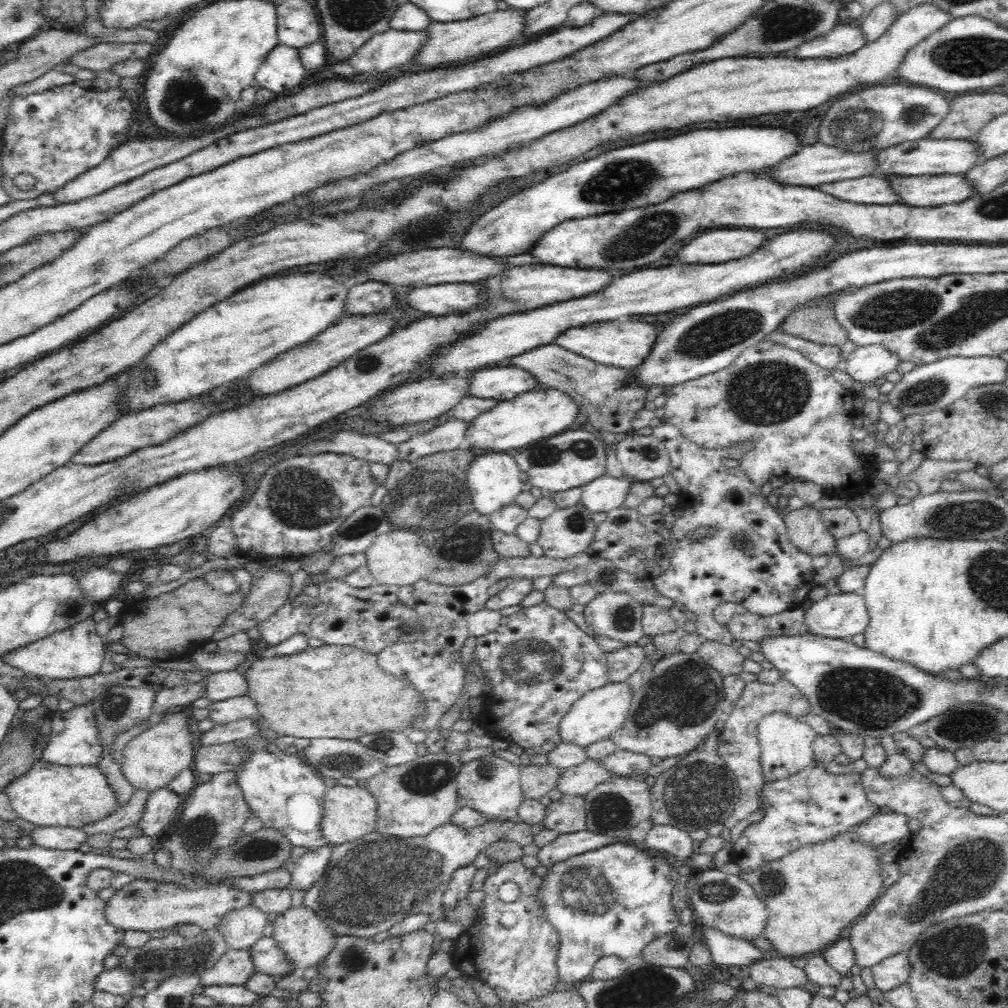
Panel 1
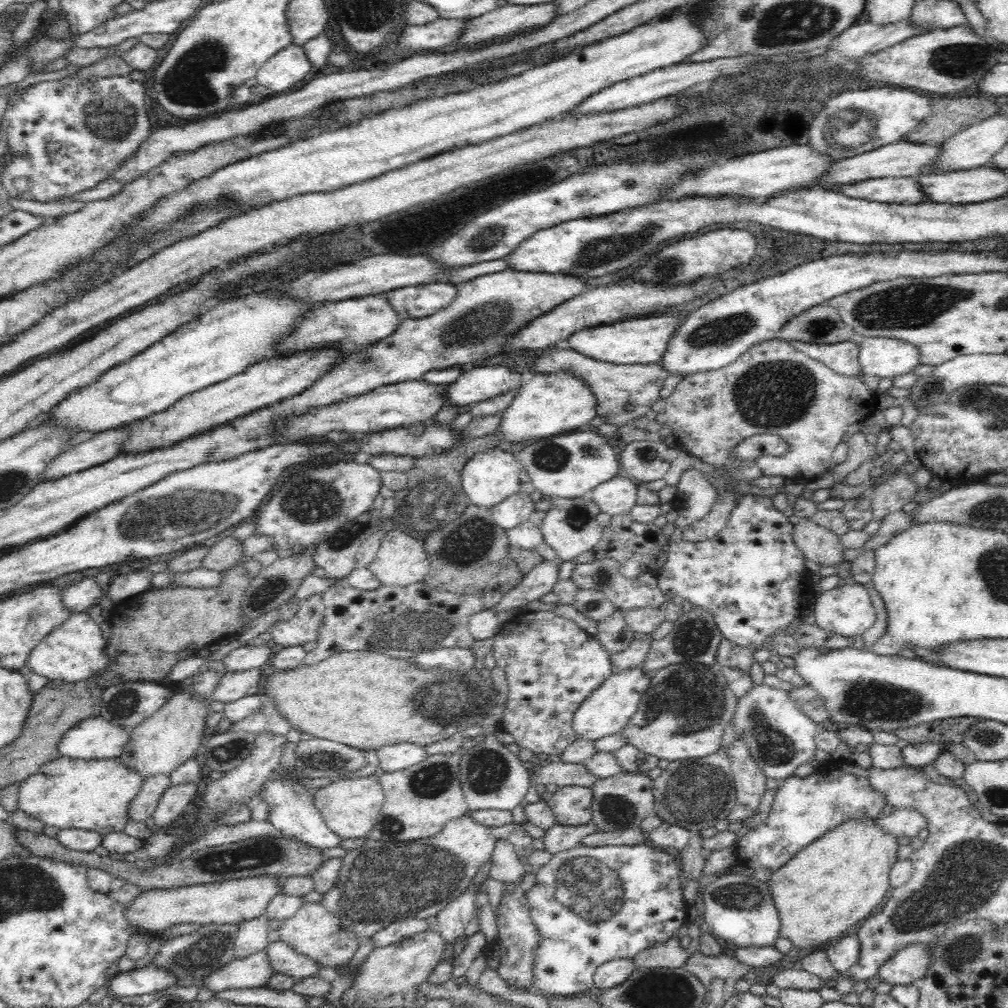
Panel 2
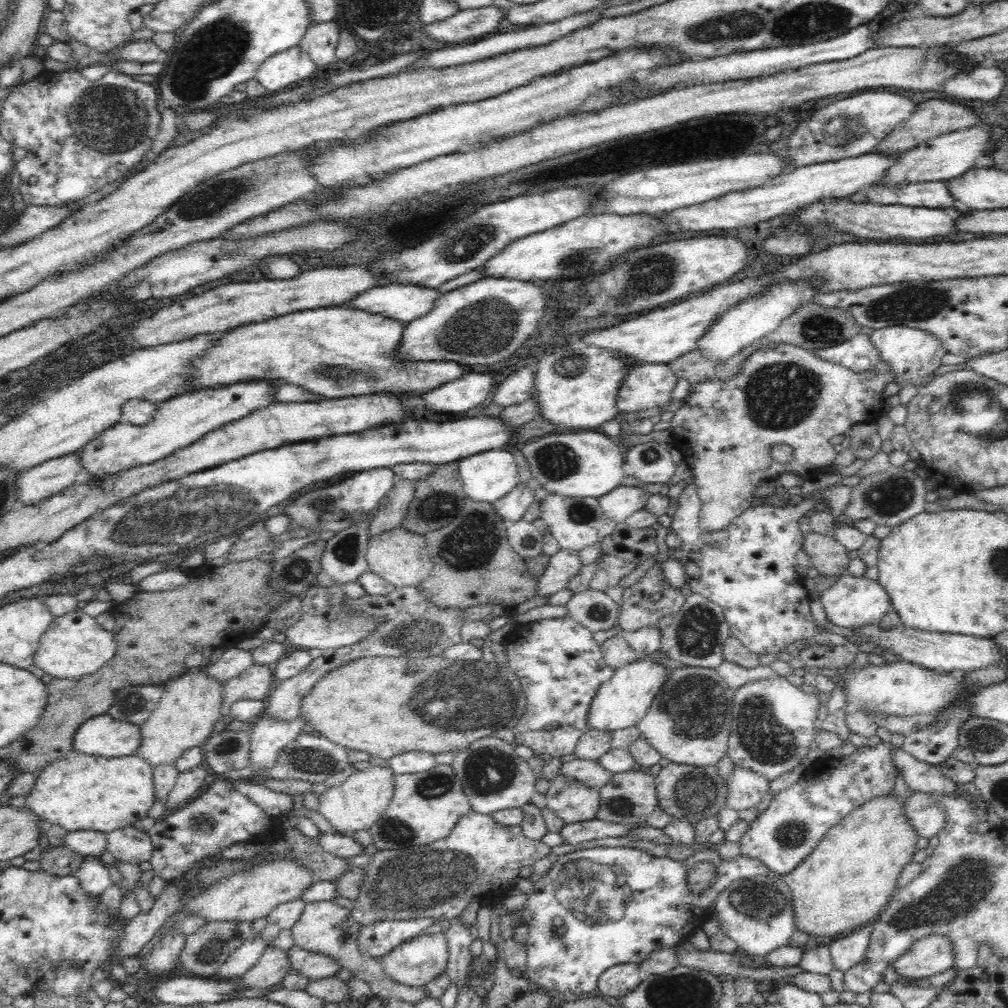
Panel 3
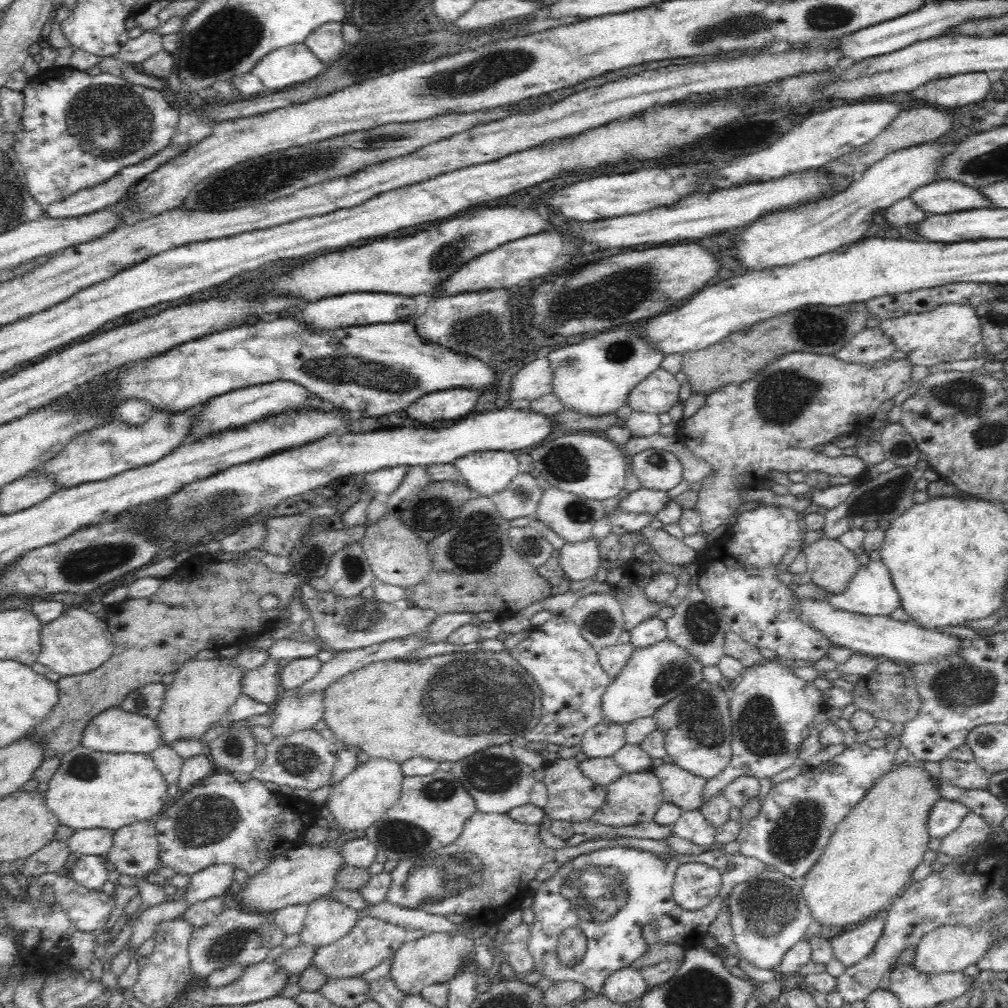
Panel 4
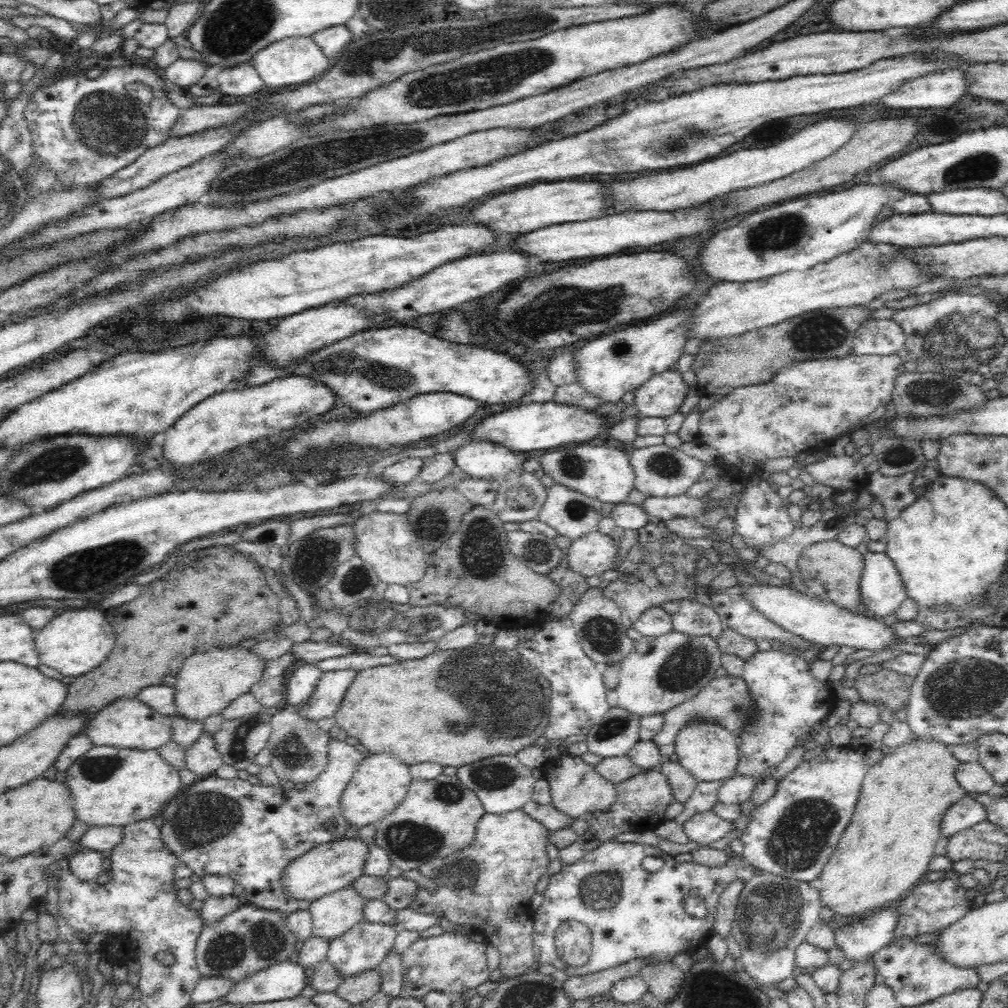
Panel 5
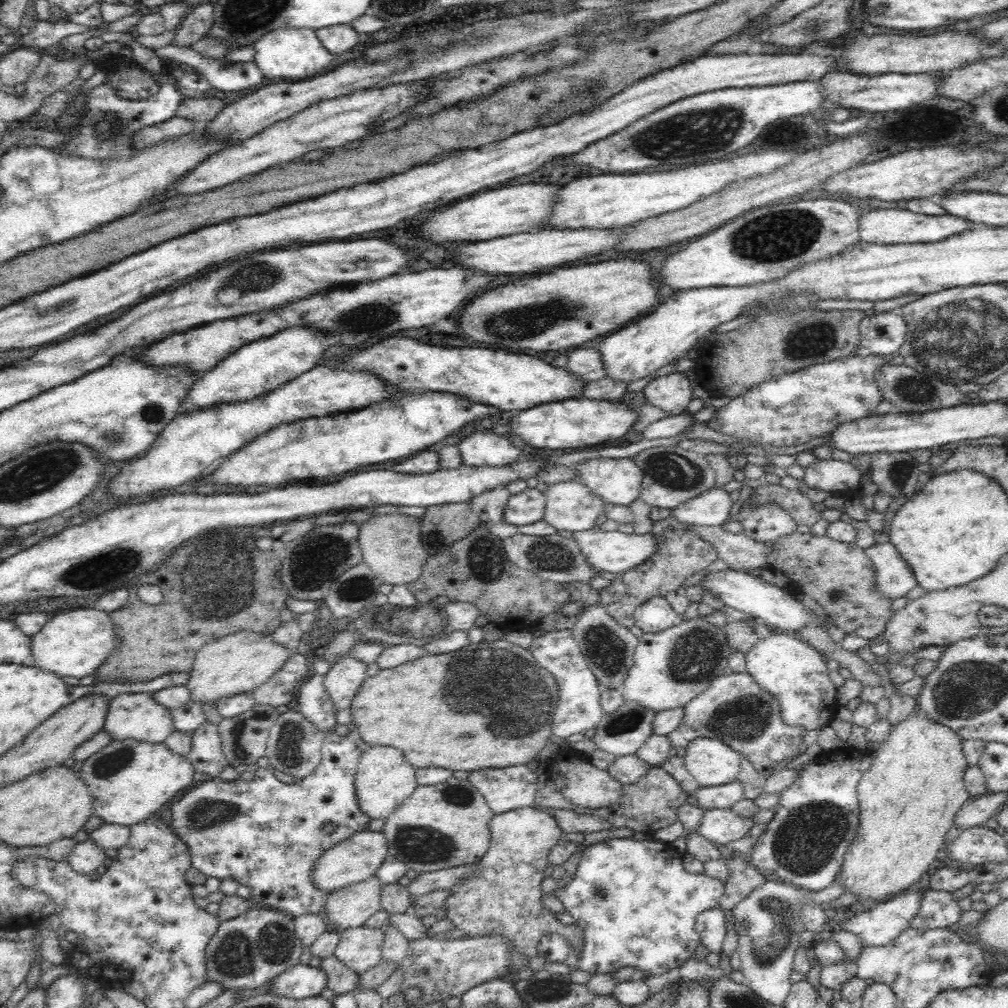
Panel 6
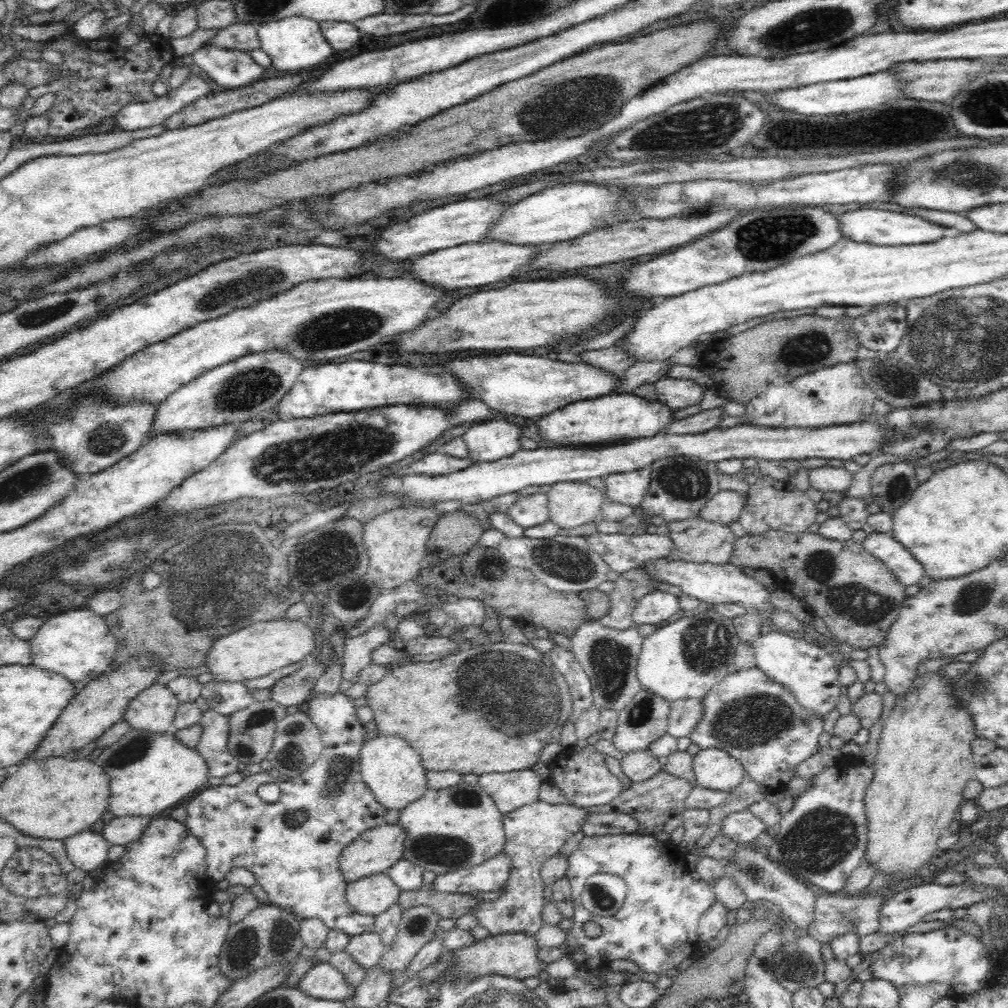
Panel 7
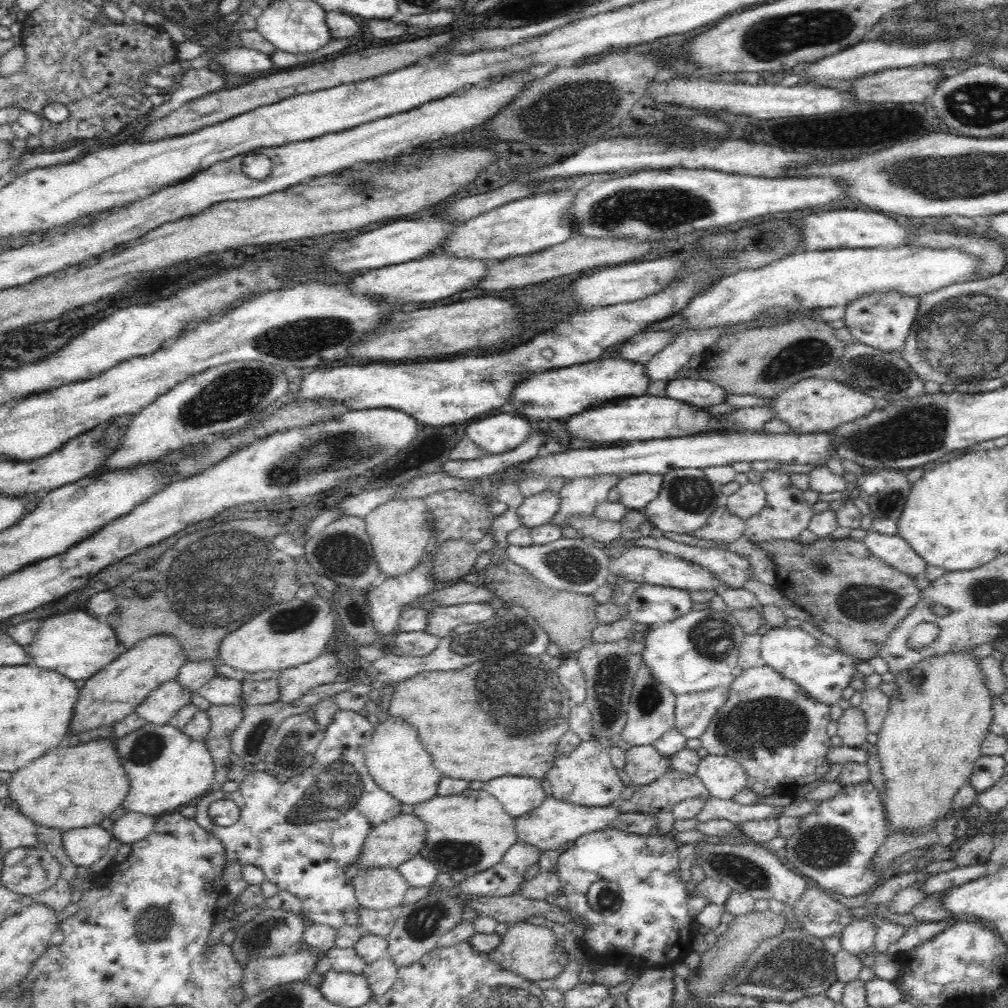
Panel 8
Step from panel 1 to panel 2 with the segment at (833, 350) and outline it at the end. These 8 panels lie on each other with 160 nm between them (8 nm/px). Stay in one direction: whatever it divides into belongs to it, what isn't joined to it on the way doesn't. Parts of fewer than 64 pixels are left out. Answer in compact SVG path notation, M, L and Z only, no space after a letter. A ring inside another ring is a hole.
M788 340L788 342L794 349L825 364L839 375L856 376L860 372L858 345L851 340L834 344L816 344L800 340Z

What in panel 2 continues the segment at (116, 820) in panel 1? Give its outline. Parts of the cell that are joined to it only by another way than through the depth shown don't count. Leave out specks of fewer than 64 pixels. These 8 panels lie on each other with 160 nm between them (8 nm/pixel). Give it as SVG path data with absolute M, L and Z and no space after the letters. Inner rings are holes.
M157 774L146 777L136 796L128 804L128 822L144 822L150 818L158 806L160 796L171 785L169 775Z

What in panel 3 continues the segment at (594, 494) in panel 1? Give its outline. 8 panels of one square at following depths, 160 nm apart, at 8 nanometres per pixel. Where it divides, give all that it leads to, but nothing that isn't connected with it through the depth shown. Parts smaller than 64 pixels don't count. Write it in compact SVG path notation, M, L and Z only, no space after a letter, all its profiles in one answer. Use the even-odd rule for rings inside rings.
M621 486L599 497L599 504L605 518L617 524L625 522L634 512L645 509L649 491L636 486Z

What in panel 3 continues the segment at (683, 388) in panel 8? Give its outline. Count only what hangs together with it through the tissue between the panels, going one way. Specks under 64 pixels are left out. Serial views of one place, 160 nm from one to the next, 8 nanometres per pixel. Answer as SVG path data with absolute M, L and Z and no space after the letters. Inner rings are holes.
M668 363L636 364L622 378L616 409L624 413L660 407L671 399L676 380Z

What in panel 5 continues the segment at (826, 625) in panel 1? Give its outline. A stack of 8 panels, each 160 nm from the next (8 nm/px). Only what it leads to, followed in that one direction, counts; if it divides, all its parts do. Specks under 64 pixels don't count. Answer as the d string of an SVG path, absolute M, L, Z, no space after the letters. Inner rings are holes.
M866 552L859 590L867 614L881 618L892 615L907 599L901 577L885 552Z

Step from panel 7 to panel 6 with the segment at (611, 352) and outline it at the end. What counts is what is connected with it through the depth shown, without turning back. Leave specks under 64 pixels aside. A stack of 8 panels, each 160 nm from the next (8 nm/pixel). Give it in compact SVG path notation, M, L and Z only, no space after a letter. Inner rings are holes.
M576 348L568 354L566 371L574 373L584 382L600 380L604 378L604 367L600 363L600 353L594 348Z

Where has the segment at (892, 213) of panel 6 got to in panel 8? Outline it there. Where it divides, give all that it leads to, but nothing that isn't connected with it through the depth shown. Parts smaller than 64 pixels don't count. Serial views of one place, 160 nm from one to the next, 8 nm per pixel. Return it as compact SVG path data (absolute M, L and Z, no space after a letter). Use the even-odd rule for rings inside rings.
M830 210L820 214L810 214L801 219L803 250L832 250L832 248L876 248L897 247L909 244L915 235L908 226L898 224L894 218L888 218L882 212L870 210Z

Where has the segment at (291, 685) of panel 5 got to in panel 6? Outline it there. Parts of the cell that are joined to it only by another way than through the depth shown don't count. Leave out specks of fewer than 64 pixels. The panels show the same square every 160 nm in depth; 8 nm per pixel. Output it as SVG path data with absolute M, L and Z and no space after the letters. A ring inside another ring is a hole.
M311 672L300 684L293 708L300 711L312 724L325 734L321 748L320 764L312 774L296 779L294 784L286 784L265 768L258 768L253 780L244 781L239 777L233 781L224 781L219 776L205 780L199 786L188 790L179 800L170 806L170 829L190 847L190 864L198 872L214 878L234 878L238 884L251 888L252 896L248 899L255 906L269 907L289 912L294 918L302 914L320 915L324 900L330 892L316 888L312 883L312 870L316 858L334 844L363 831L370 822L370 817L362 812L356 801L354 780L358 759L362 752L355 742L344 736L337 736L332 728L336 724L336 712L330 695L324 688L324 675ZM324 822L334 822L338 829L328 834L322 829Z

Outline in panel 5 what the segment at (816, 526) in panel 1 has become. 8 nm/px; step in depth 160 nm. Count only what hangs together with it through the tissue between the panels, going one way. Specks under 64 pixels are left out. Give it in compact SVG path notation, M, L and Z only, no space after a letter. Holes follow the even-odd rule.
M838 539L809 544L797 562L807 583L808 592L814 597L834 601L834 604L854 612L867 614L860 601L860 580L864 568L864 555L857 549L842 544Z

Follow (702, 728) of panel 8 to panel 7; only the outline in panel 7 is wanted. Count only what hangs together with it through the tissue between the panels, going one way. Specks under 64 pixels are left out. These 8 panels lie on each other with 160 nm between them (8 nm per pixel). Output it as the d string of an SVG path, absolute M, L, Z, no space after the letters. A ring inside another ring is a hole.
M680 699L670 703L668 710L667 734L676 738L690 735L701 720L702 701L700 699Z

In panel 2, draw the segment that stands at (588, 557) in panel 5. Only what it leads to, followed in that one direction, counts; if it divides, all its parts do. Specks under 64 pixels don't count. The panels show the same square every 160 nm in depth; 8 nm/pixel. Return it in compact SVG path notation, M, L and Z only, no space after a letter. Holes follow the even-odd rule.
M543 560L518 582L518 585L509 592L503 594L503 598L490 610L502 612L506 610L519 610L532 600L538 600L543 595L550 593L558 581L558 566L561 560Z

